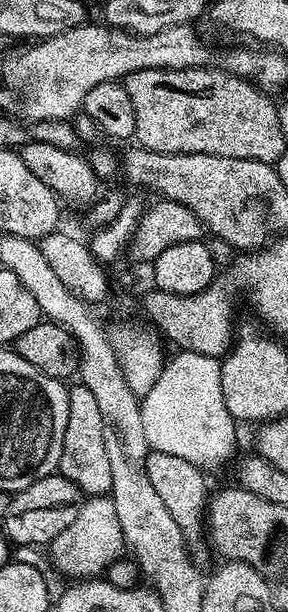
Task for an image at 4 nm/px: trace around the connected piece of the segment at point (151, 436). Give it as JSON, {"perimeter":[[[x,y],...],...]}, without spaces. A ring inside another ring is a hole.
{"perimeter":[[[198,353],[174,354],[164,362],[154,386],[140,398],[143,435],[147,435],[150,449],[179,455],[179,459],[209,471],[237,449],[239,425],[227,411],[227,403],[223,403],[221,361]]]}

